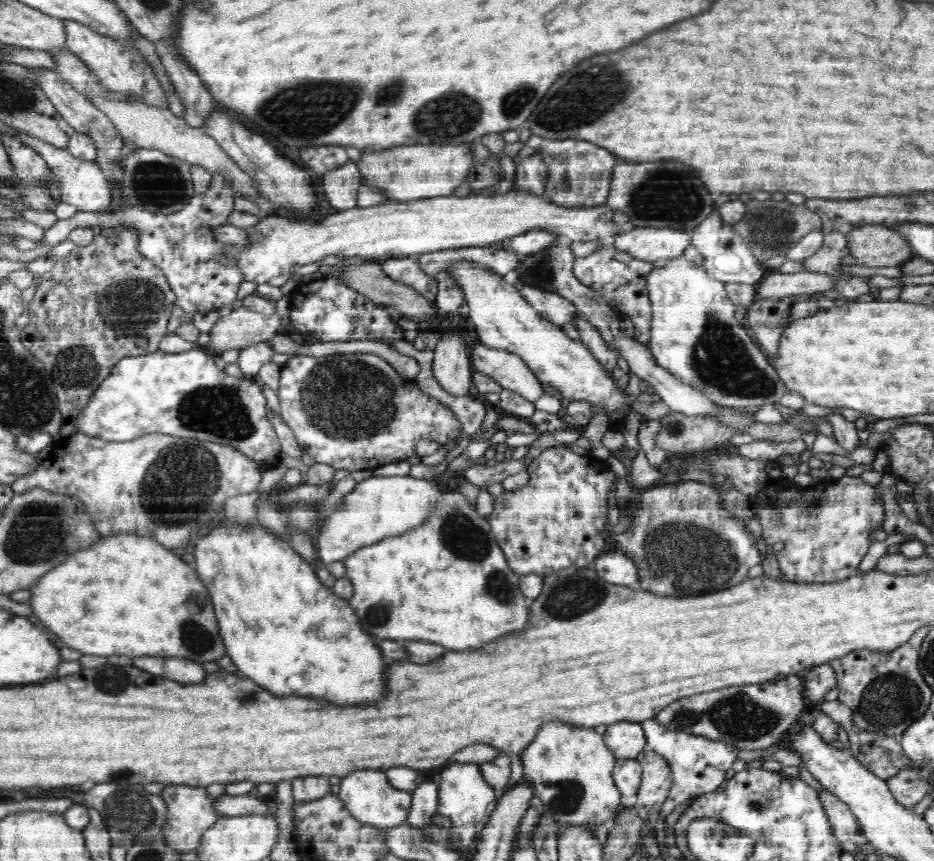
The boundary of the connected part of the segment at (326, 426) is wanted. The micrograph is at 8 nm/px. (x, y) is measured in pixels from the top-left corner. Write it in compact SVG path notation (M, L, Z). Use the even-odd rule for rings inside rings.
M332 354L322 358L295 355L281 367L277 395L282 420L292 429L308 456L334 470L348 470L351 475L358 470L400 462L415 455L419 440L453 443L462 430L462 424L451 409L424 393L415 380L400 377L386 360L374 354Z

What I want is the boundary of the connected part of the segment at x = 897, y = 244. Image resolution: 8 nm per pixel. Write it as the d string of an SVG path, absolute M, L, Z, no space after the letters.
M865 225L854 228L848 232L846 241L848 241L848 253L857 260L860 266L870 268L898 267L898 264L906 262L912 256L911 242L904 236L903 232L890 230L886 225Z

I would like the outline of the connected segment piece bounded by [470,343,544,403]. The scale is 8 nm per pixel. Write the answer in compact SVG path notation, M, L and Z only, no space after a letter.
M474 343L470 357L477 372L487 374L503 389L521 394L533 403L544 396L542 383L520 356Z

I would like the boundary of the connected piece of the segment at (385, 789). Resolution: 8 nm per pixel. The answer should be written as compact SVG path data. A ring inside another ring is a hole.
M357 769L341 777L337 796L344 801L345 808L359 822L378 829L392 829L407 821L412 793L392 786L382 771Z

